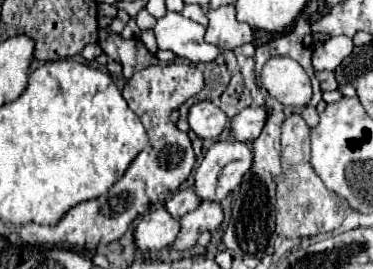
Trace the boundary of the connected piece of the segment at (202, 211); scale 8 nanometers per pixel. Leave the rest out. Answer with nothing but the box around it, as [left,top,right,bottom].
[173,201,223,251]

